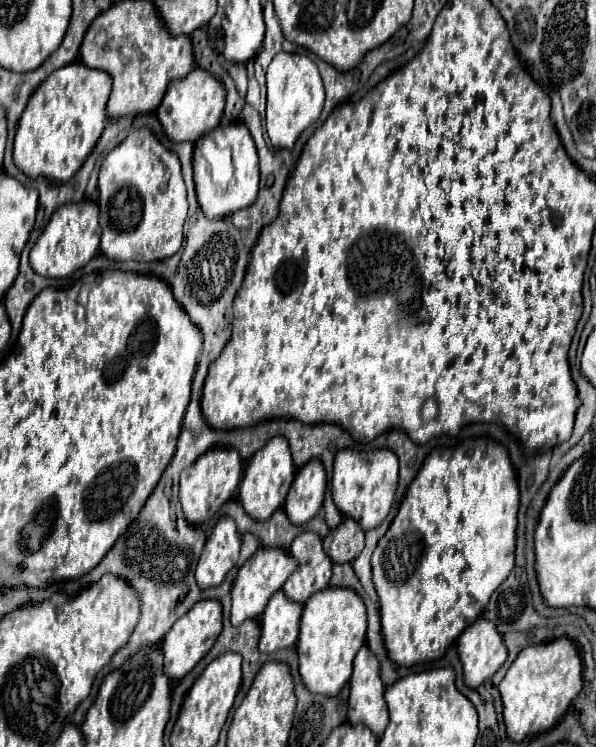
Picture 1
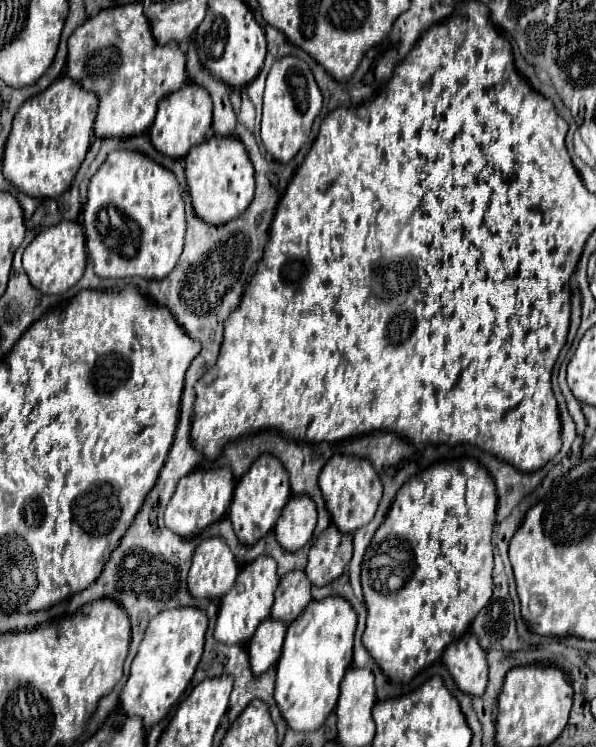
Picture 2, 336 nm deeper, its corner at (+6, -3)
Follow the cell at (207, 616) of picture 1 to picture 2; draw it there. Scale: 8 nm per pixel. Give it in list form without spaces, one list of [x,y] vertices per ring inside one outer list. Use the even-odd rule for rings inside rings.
[[[175,608],[157,614],[139,644],[139,652],[131,662],[129,680],[121,692],[121,708],[127,716],[143,718],[145,728],[167,716],[171,706],[189,686],[203,654],[207,632],[207,614],[201,608]]]

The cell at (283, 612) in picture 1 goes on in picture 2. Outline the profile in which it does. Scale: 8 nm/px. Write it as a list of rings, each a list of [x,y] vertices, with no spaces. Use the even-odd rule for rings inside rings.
[[[265,618],[259,626],[257,632],[253,634],[249,642],[249,652],[251,652],[251,672],[255,676],[263,674],[267,668],[271,668],[279,656],[281,656],[281,646],[285,640],[287,624],[279,622],[275,618]]]

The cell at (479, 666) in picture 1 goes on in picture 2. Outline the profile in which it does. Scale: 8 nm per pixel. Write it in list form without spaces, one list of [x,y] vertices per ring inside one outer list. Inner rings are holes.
[[[465,632],[459,640],[449,644],[443,654],[443,664],[453,676],[457,688],[471,696],[481,696],[487,686],[487,652],[477,644],[477,636]]]

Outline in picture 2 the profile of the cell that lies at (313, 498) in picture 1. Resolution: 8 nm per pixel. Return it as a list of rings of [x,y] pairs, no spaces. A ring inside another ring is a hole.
[[[291,496],[275,524],[275,536],[285,550],[295,552],[311,540],[315,524],[317,510],[311,496]]]

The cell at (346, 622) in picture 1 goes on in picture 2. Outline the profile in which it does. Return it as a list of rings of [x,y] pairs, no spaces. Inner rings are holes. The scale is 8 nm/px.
[[[341,596],[313,600],[287,628],[281,658],[277,662],[275,702],[293,730],[317,730],[333,712],[339,684],[353,660],[353,634],[357,614]]]

